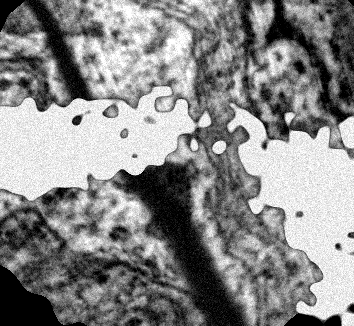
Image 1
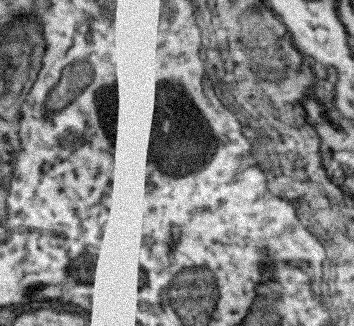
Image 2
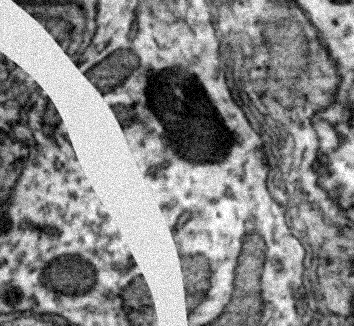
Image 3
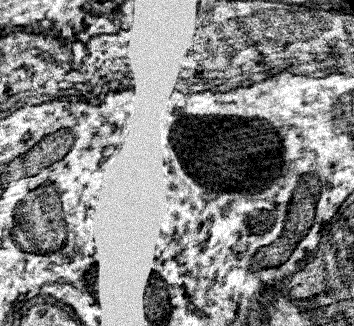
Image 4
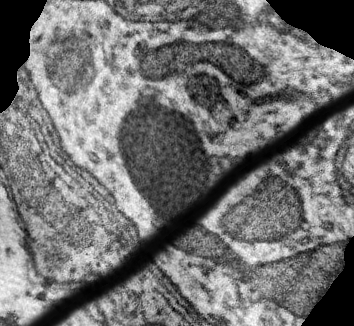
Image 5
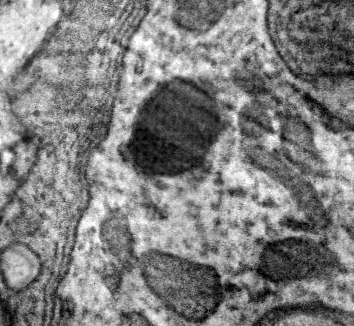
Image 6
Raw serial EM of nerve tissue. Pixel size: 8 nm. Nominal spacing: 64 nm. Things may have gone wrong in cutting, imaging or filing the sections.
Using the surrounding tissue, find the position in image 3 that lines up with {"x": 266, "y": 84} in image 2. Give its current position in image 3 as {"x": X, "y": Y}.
{"x": 277, "y": 84}

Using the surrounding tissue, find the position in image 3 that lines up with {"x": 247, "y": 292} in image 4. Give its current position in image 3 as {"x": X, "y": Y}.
{"x": 30, "y": 166}

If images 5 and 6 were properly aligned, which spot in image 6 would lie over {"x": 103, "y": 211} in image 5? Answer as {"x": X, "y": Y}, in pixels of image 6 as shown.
{"x": 103, "y": 99}

